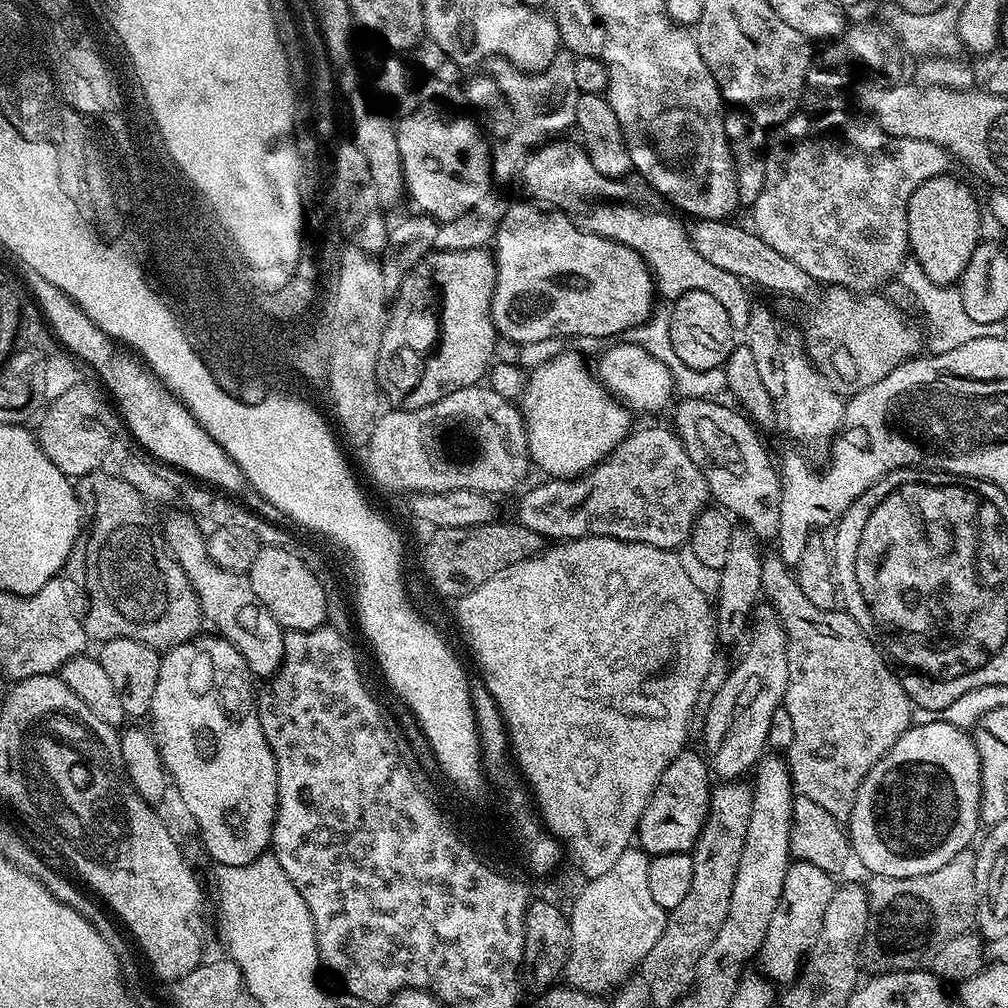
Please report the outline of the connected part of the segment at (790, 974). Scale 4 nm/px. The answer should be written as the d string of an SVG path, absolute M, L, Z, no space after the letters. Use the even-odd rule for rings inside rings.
M798 860L789 863L786 882L782 882L782 898L778 902L778 910L774 910L774 918L770 918L770 930L766 930L766 938L758 953L759 971L773 985L787 986L799 976L808 951L822 930L822 918L826 918L826 906L830 906L834 891L832 880L829 872L818 870L818 866L810 866L810 862Z

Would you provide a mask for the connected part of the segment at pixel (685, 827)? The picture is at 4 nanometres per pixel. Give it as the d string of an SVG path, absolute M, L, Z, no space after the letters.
M685 750L677 754L674 762L666 766L650 802L640 819L638 844L649 857L675 852L691 853L696 840L708 817L708 798L710 795L710 764L696 752Z

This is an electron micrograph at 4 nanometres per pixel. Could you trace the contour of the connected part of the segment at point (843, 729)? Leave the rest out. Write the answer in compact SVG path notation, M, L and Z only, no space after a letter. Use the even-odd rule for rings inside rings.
M779 555L764 556L762 596L775 608L788 639L788 681L782 707L794 721L794 742L786 750L786 763L792 775L793 789L799 795L818 802L822 810L830 810L836 820L847 821L856 801L858 786L866 774L870 774L873 766L892 749L894 742L902 738L905 730L912 727L912 699L901 677L892 673L893 665L886 659L875 639L864 632L858 622L854 622L850 613L843 610L818 610L818 606L814 606L814 602L802 594L802 586L796 584L793 569Z

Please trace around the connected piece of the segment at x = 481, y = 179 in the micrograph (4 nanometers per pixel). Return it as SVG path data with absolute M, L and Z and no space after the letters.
M417 107L396 124L404 188L419 211L435 220L450 221L466 214L493 187L492 155L480 128L468 116L444 108Z

